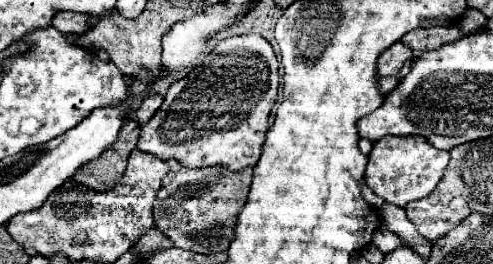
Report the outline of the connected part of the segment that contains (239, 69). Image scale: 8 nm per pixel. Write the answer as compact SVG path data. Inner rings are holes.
M259 34L225 38L207 54L203 64L199 64L185 78L171 84L157 114L141 126L137 148L161 160L177 160L185 168L227 166L231 170L243 170L247 166L255 166L269 128L269 114L277 100L277 86L277 58L265 38Z

